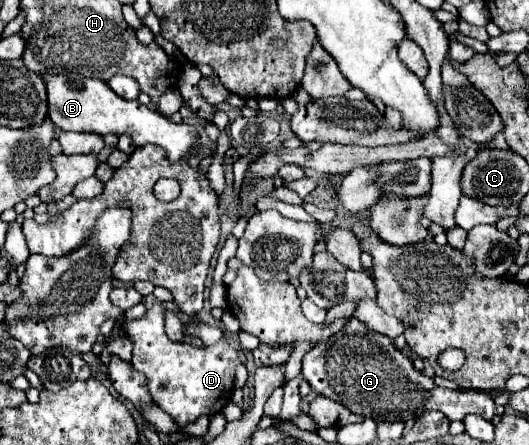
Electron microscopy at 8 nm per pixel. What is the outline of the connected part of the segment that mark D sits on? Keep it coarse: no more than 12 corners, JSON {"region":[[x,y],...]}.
{"region":[[164,307],[122,327],[132,365],[176,425],[228,405],[240,359],[226,339],[170,341]]}

